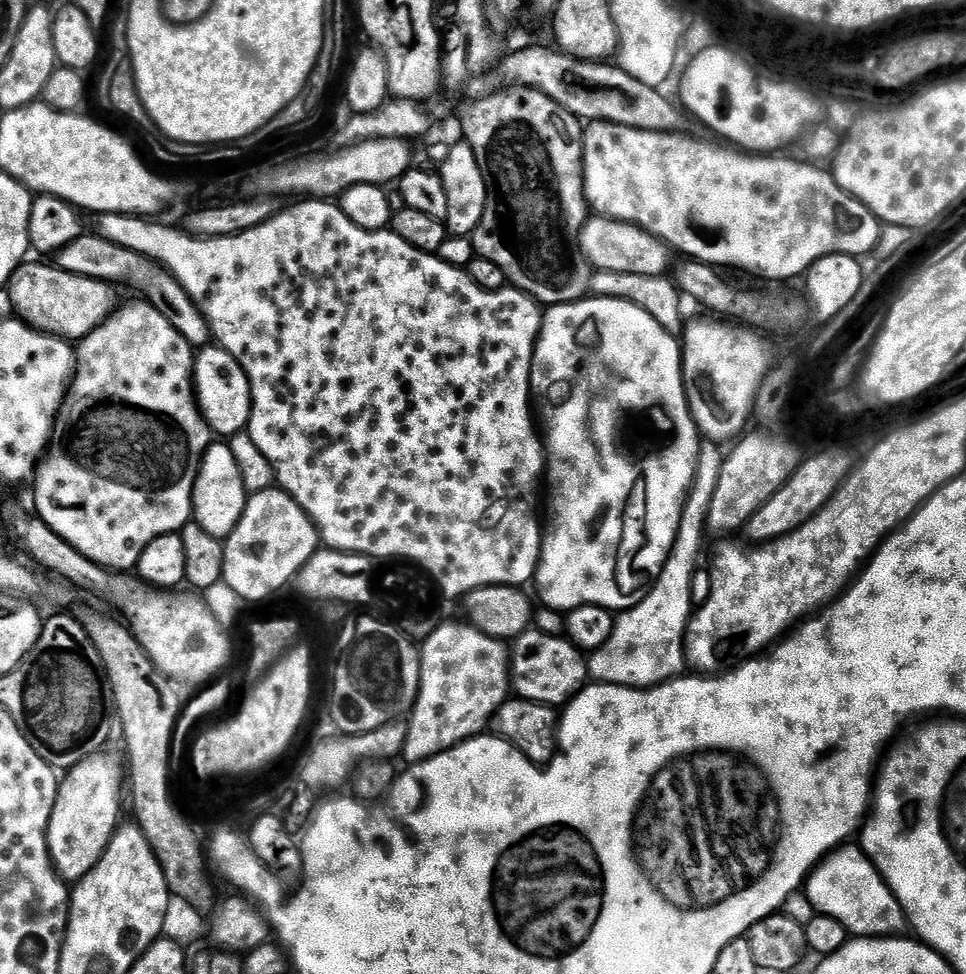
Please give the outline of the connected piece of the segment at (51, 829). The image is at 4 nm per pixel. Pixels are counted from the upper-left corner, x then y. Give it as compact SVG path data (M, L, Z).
M97 754L83 760L67 769L65 776L68 777L60 780L54 814L48 827L48 853L52 856L52 867L65 882L81 880L90 874L90 870L94 870L121 823L122 772L116 769L114 761L106 757Z

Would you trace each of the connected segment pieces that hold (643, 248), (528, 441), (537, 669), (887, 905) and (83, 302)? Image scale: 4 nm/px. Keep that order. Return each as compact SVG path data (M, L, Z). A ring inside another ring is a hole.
M596 214L589 218L580 231L578 247L585 260L598 272L663 276L670 266L670 263L668 264L670 249L664 241L651 236L636 224L612 220L609 216Z
M308 198L303 202L305 204L296 204L293 208L285 207L262 226L254 226L254 230L226 238L202 238L187 230L179 232L168 224L155 224L155 219L143 215L122 213L101 215L98 234L161 264L180 283L182 290L190 294L196 309L208 323L211 339L225 348L248 376L252 387L248 436L254 438L258 450L262 450L270 466L274 466L276 484L302 506L329 549L370 556L376 562L397 556L400 559L397 561L411 562L427 572L445 597L463 598L475 588L496 585L524 586L527 580L529 583L535 577L542 543L542 516L536 513L536 495L540 492L540 484L542 492L546 448L537 425L536 428L532 425L534 408L530 403L532 355L540 338L541 305L527 292L511 286L491 292L475 284L465 269L450 266L431 252L414 250L410 242L402 242L402 238L391 230L362 230L327 199Z
M527 630L516 637L511 645L510 684L519 699L564 706L585 687L588 679L588 661L585 653L564 636L551 636Z
M841 846L835 852L828 853L812 870L812 875L806 881L806 894L810 902L822 916L835 918L842 922L846 930L856 938L896 938L901 935L903 928L909 927L908 919L904 916L898 898L890 890L890 886L878 874L867 854L856 846Z
M25 262L13 274L6 291L16 307L15 315L41 332L79 342L106 322L118 308L117 289L109 281L70 274L55 263L31 264Z

